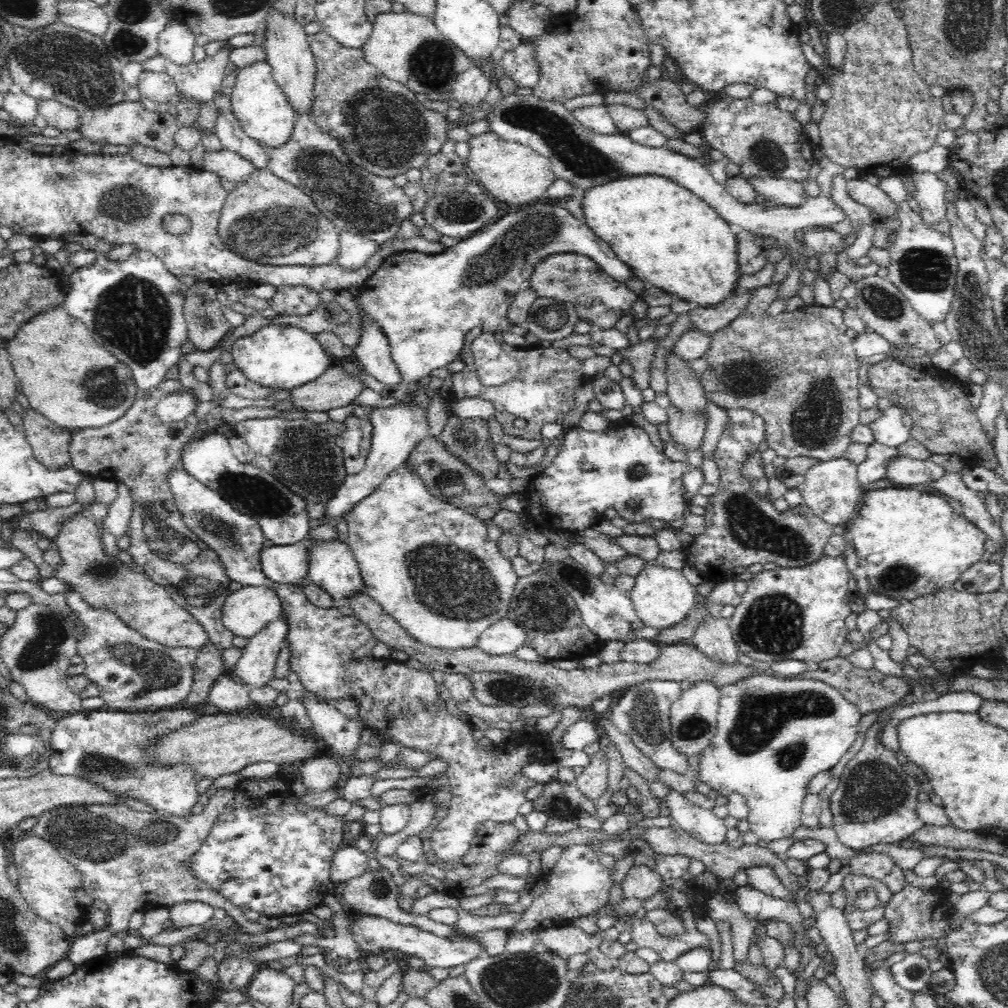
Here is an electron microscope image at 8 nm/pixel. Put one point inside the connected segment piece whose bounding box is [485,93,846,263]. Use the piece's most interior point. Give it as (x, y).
(587, 159)

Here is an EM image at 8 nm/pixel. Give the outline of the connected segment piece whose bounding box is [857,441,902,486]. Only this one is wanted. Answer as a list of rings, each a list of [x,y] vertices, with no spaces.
[[[874,442],[867,446],[867,456],[862,464],[857,465],[858,480],[862,486],[872,484],[876,480],[886,478],[887,460],[894,457],[901,457],[898,447],[889,447]]]

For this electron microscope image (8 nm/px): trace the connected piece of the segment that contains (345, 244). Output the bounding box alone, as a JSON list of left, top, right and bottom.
[336,231,383,270]

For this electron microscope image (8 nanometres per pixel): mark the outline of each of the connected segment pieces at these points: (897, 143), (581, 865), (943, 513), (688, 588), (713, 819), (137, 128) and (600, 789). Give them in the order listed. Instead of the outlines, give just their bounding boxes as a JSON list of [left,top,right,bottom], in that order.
[[817,3,945,176],[514,846,613,930],[846,487,987,600],[627,562,696,630],[665,787,727,844],[78,100,178,153],[576,751,608,801]]

